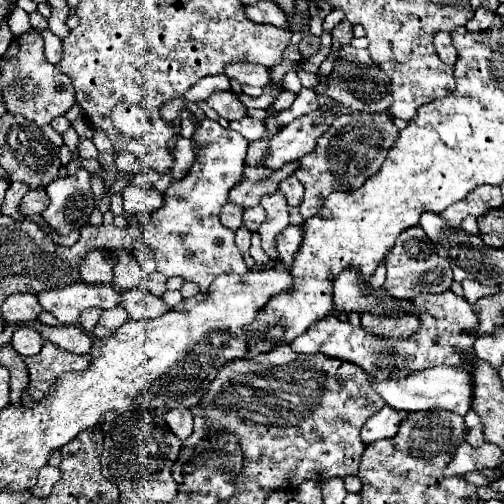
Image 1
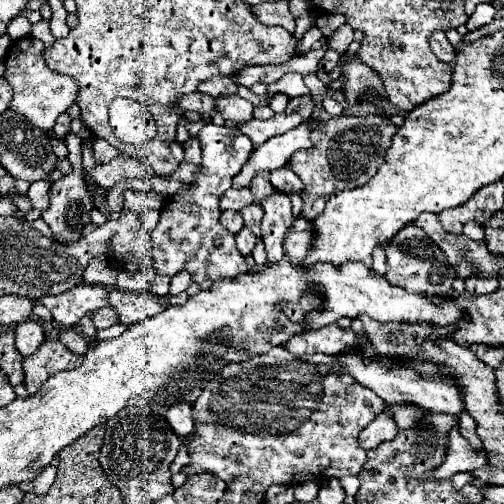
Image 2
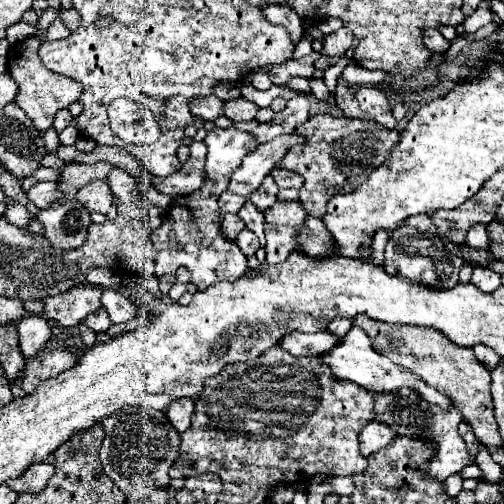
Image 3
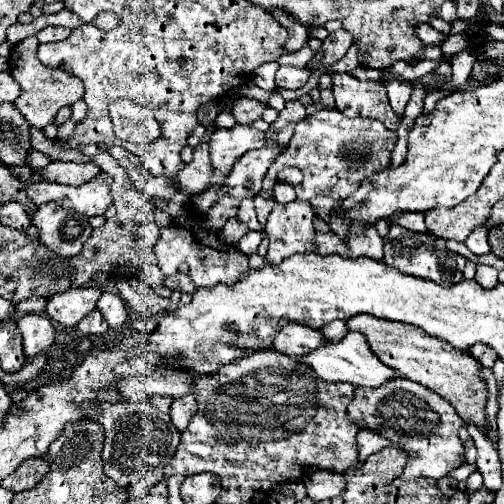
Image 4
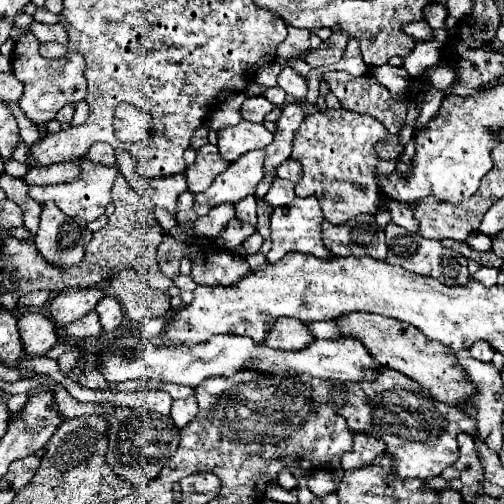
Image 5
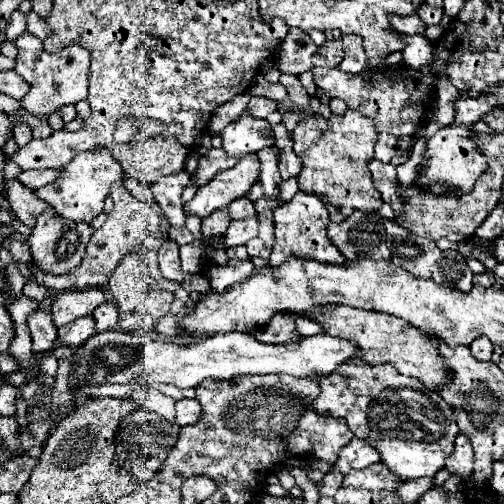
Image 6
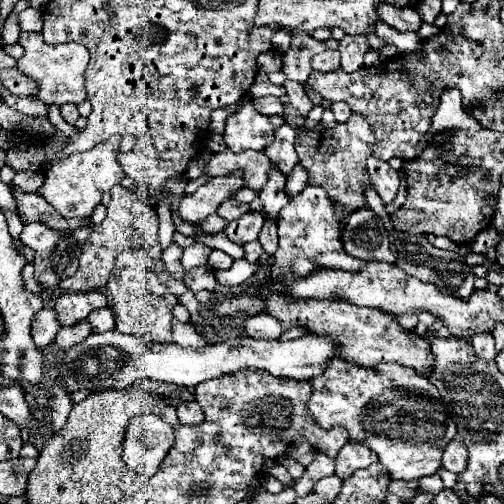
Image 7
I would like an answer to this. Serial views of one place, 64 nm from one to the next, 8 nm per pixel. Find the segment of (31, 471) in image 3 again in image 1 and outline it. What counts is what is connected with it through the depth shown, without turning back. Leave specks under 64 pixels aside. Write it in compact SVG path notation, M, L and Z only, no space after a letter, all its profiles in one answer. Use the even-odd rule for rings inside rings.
M44 466L38 474L38 482L34 488L30 488L30 494L38 496L38 498L46 498L52 490L52 486L60 480L60 470L54 466Z

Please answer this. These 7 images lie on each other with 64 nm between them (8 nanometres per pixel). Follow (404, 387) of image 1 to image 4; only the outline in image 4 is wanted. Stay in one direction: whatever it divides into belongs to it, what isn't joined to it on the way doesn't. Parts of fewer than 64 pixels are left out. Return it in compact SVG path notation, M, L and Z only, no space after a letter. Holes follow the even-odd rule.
M348 332L340 342L336 344L324 344L320 348L316 348L316 352L310 352L308 356L296 358L300 364L306 364L314 374L318 374L318 378L326 380L326 382L348 382L352 386L380 386L386 380L392 380L398 376L396 370L388 368L386 364L382 364L376 354L370 350L366 338L360 332Z

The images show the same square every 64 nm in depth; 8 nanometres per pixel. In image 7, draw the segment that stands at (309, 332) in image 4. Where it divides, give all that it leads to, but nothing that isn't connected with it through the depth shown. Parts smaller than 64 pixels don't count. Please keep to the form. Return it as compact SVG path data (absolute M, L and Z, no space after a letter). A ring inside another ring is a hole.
M256 314L244 318L242 332L246 332L250 338L256 340L276 340L282 334L282 328L270 314Z

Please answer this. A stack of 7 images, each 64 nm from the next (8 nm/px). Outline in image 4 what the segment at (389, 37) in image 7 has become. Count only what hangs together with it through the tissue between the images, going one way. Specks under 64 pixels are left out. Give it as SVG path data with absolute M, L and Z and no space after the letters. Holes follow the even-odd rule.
M424 46L420 58L416 58L416 60L410 62L410 64L416 66L416 64L422 62L422 60L440 60L440 56L442 56L442 48L440 48L440 46Z

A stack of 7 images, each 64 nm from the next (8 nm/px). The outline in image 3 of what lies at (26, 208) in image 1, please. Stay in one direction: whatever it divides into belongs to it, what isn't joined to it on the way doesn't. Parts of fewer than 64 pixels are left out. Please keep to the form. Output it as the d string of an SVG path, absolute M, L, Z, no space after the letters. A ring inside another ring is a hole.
M38 182L28 190L30 202L34 202L38 208L48 208L54 200L64 198L66 194L58 188L58 182Z

